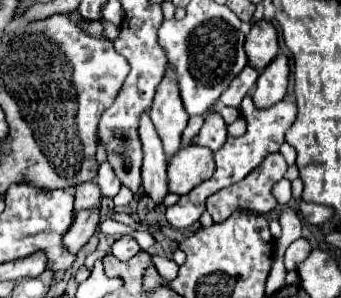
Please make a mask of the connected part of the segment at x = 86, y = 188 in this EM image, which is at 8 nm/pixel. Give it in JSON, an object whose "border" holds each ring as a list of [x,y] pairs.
{"border":[[[84,182],[76,188],[76,196],[74,196],[74,212],[80,210],[92,210],[92,208],[100,208],[102,196],[100,190],[96,186],[96,182]]]}

